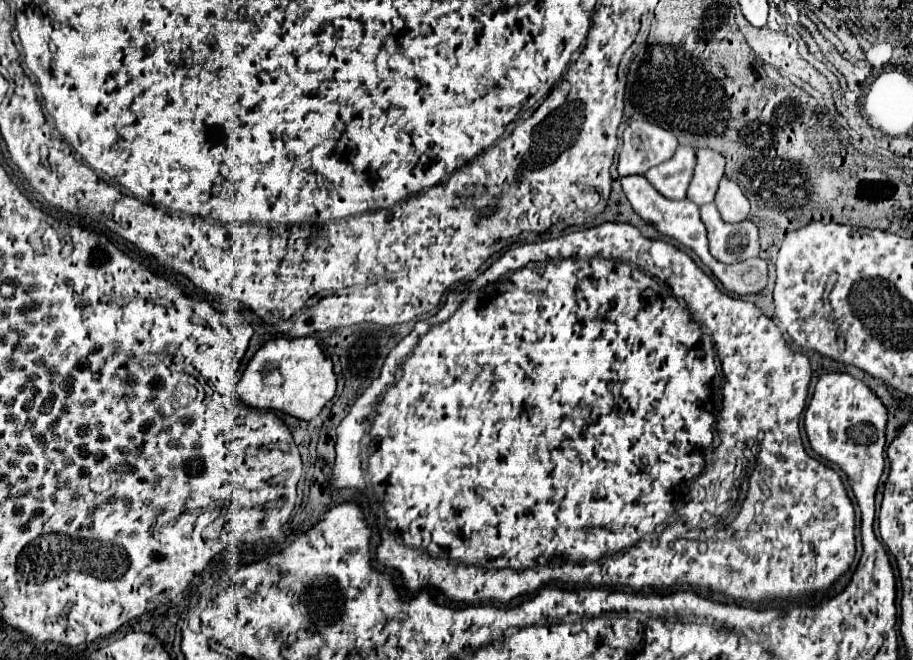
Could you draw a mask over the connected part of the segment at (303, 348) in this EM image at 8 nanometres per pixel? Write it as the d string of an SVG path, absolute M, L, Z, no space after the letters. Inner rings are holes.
M315 337L271 339L251 357L237 389L241 401L249 407L283 411L309 421L335 395L333 363Z

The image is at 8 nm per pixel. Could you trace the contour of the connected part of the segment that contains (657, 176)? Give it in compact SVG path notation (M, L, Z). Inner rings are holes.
M681 145L669 161L651 167L645 173L645 177L663 197L681 201L685 199L685 191L691 183L693 169L695 169L695 149L691 145Z

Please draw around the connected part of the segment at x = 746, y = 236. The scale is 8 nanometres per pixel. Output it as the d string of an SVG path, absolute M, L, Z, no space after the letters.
M715 203L701 207L701 221L707 227L709 237L709 249L711 255L721 263L739 263L751 257L759 257L759 229L753 221L741 221L741 223L727 223L721 219Z

